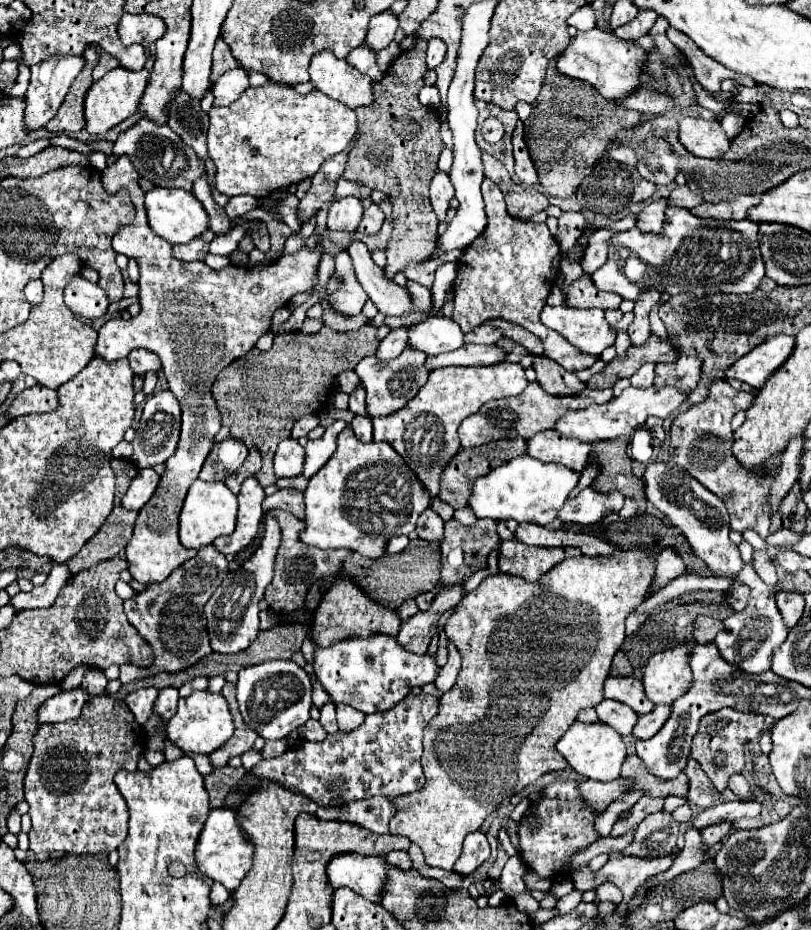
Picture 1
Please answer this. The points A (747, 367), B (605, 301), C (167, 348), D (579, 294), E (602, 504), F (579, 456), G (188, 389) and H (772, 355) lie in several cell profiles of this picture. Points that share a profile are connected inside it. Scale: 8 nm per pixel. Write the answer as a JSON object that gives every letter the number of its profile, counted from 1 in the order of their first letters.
{"A":1,"B":2,"C":3,"D":2,"E":4,"F":5,"G":3,"H":1}

